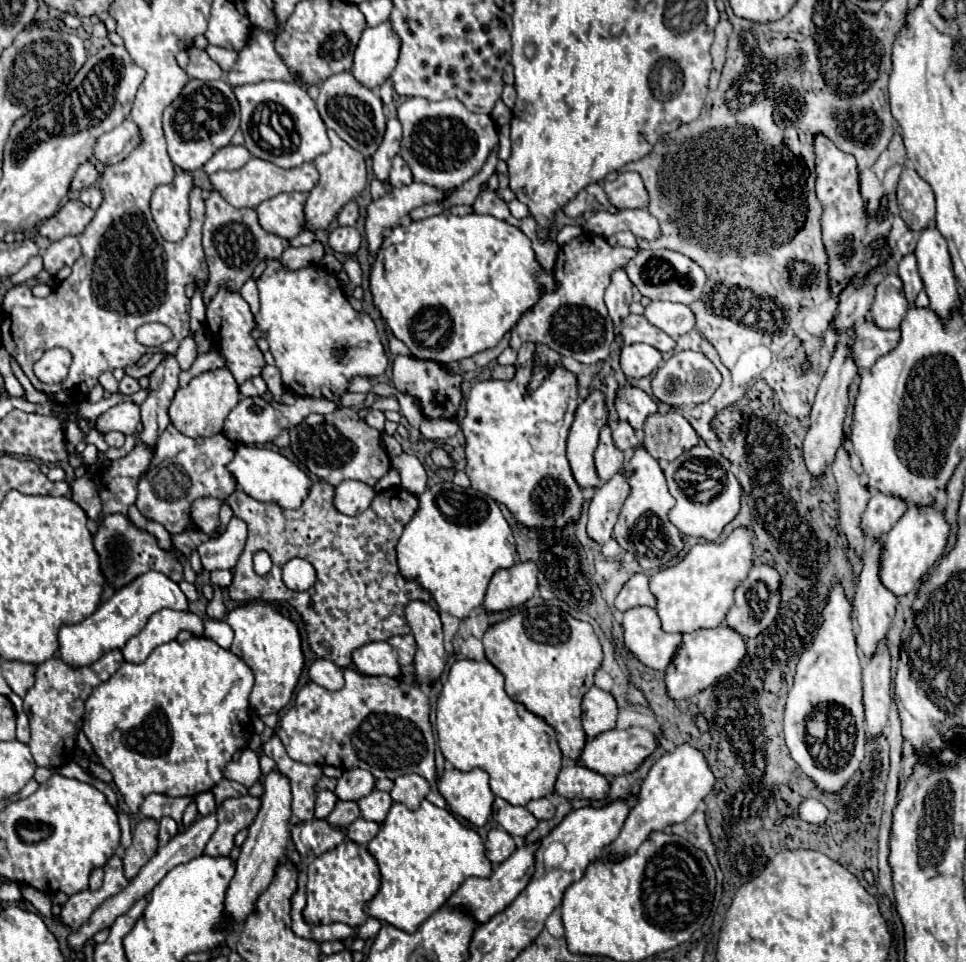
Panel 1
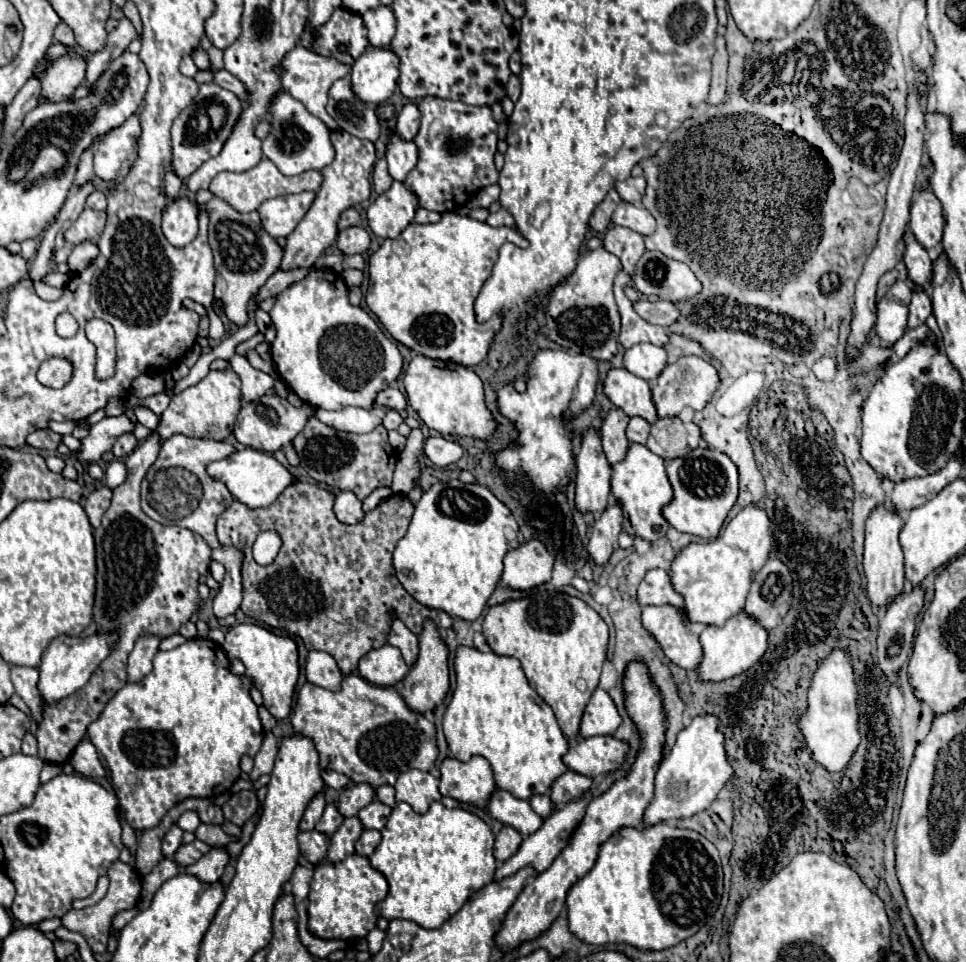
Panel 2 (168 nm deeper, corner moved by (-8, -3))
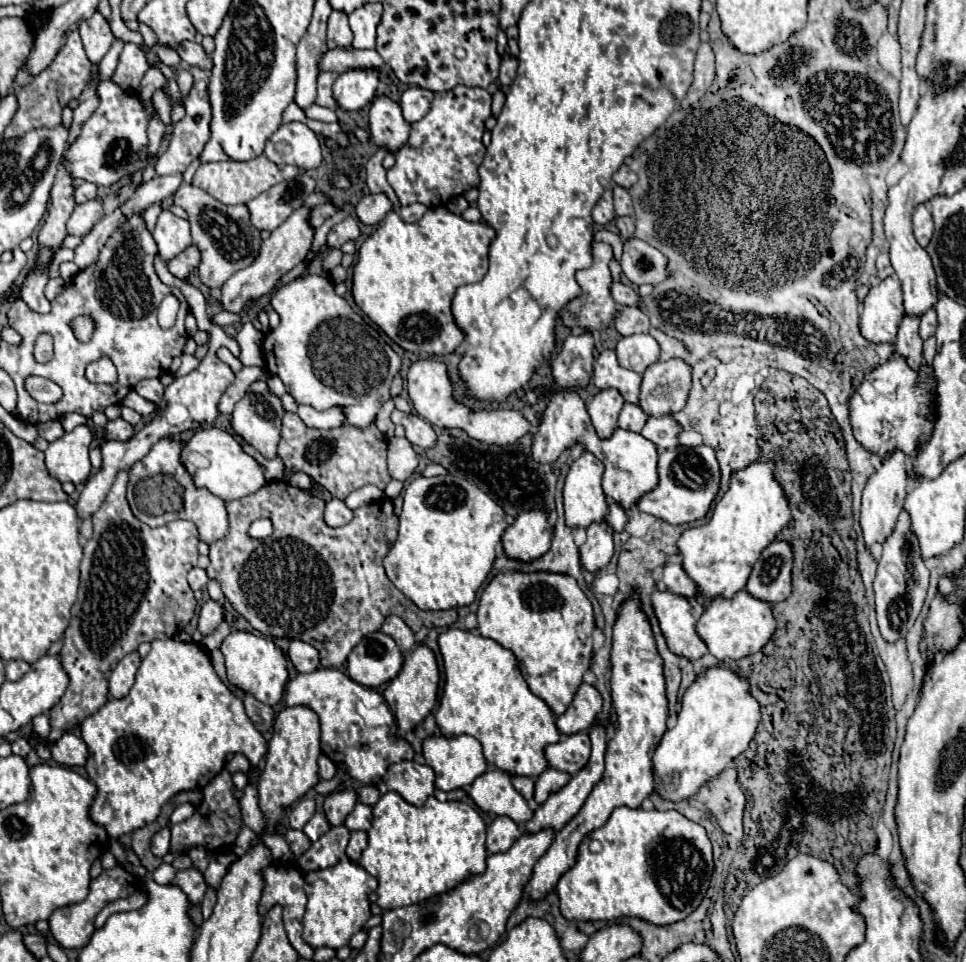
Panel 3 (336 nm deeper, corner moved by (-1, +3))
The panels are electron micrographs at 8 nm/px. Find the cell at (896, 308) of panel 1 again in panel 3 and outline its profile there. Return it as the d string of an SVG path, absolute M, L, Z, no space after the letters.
M891 275L873 285L863 299L859 331L871 343L893 343L903 315L901 283L895 275Z

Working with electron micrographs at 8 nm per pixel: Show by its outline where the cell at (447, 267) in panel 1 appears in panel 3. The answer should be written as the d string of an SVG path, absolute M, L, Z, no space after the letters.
M443 207L427 209L417 223L403 223L397 211L391 211L359 247L359 259L353 267L353 299L357 307L405 351L449 355L465 339L453 321L451 299L459 285L481 281L487 271L487 251L493 237L495 231L487 223L465 221Z

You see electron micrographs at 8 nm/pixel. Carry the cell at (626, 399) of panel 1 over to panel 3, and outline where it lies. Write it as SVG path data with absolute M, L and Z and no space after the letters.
M605 349L593 363L593 383L597 389L619 389L625 401L637 403L639 401L639 385L641 375L629 371L619 365L615 351Z

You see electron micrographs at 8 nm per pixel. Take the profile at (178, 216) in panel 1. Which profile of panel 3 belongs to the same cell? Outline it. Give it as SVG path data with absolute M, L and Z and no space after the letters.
M161 211L153 229L153 239L157 243L159 257L163 261L171 261L191 245L189 221L175 217L171 211Z

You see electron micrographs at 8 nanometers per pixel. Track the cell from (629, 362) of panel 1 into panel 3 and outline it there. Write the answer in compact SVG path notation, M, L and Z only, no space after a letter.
M629 335L619 339L615 353L621 367L643 373L651 363L659 359L659 345L651 335Z

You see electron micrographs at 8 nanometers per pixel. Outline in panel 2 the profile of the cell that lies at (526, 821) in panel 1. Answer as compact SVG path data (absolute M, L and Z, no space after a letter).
M496 789L492 793L490 803L488 803L488 811L494 819L498 819L504 825L514 827L524 837L538 831L540 823L542 823L542 817L534 813L534 809L530 807L528 801L516 799L508 791L502 791L502 789Z

